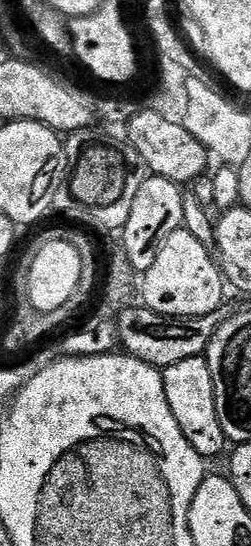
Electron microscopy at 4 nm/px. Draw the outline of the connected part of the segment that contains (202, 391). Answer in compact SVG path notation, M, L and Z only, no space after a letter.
M205 356L187 358L187 362L175 362L175 366L164 369L167 402L179 422L179 428L186 436L187 442L204 458L217 456L221 447L227 444L224 430L219 426L219 418L215 410L215 394L213 379L209 369L209 361Z

